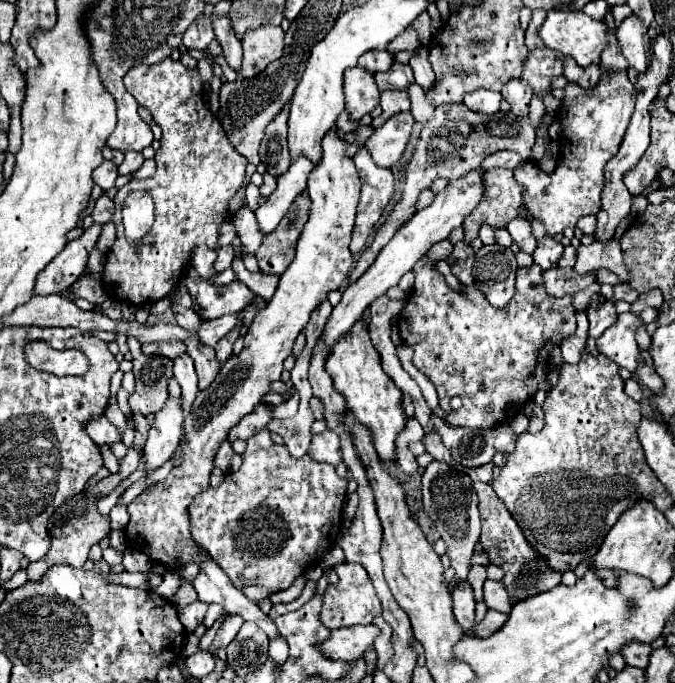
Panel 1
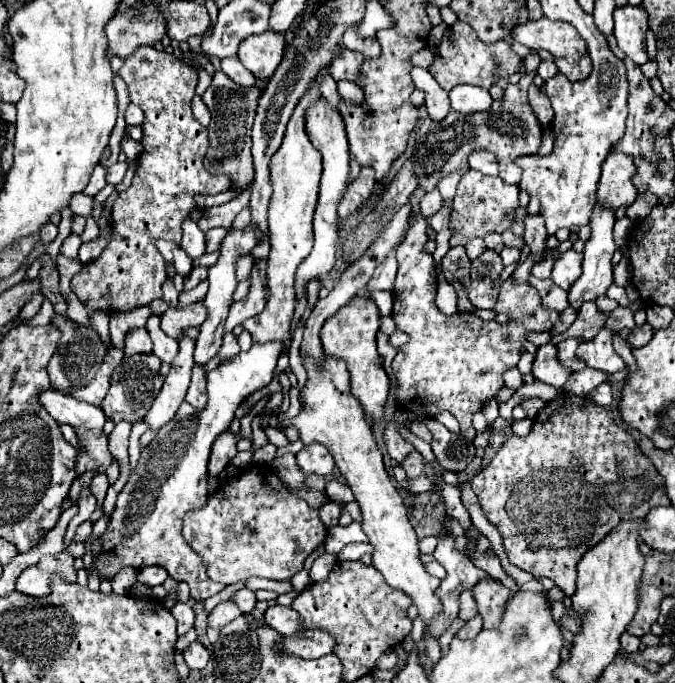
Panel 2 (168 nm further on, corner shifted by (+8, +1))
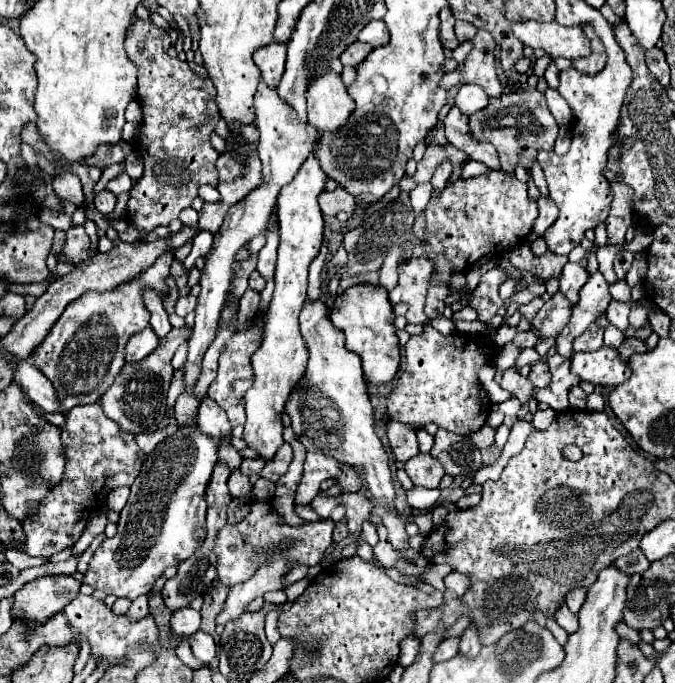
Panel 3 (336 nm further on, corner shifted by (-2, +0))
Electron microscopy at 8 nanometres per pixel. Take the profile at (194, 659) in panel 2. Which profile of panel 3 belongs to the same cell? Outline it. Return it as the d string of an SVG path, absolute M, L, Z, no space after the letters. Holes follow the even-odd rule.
M199 630L199 632L191 634L187 640L191 644L191 650L193 650L195 658L201 660L203 664L209 664L215 658L217 646L215 646L215 642L213 642L213 638L209 634L205 634L205 632Z

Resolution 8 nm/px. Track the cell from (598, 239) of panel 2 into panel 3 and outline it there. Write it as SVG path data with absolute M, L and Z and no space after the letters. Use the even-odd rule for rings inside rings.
M595 272L589 276L587 284L581 290L581 300L577 306L573 306L569 324L563 328L563 332L557 336L555 348L557 354L563 358L573 356L573 340L587 330L591 322L595 322L609 306L611 294L609 294L609 284L603 278L601 272Z

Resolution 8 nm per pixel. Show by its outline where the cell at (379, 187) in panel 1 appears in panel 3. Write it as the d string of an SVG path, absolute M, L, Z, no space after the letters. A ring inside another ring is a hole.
M335 188L333 192L323 190L319 194L319 206L321 206L321 212L327 216L335 216L337 212L351 214L355 210L355 200L351 194L347 194L345 188Z

